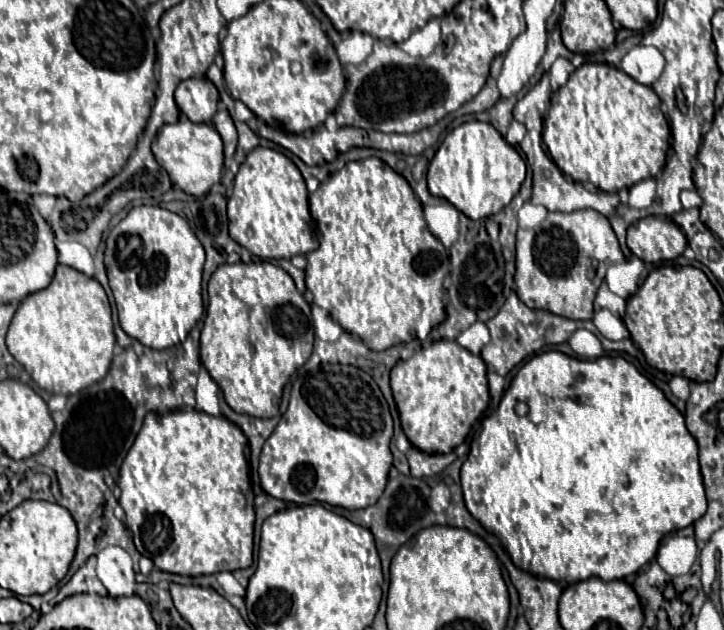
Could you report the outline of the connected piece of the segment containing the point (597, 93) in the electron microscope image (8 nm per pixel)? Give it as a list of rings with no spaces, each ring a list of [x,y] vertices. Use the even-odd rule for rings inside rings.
[[[585,63],[571,73],[569,81],[559,87],[551,99],[553,107],[544,117],[543,143],[549,149],[551,159],[565,175],[581,183],[589,181],[601,191],[619,191],[643,179],[655,177],[663,169],[667,161],[671,131],[661,111],[661,101],[651,87],[637,83],[625,71],[613,65]]]

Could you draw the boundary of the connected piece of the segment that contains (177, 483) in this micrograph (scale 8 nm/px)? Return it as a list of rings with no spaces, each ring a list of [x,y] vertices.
[[[175,411],[175,413],[167,413],[167,415],[157,415],[157,413],[149,413],[145,417],[145,423],[133,443],[133,447],[129,449],[127,457],[125,457],[121,465],[121,473],[119,473],[119,489],[121,489],[121,497],[119,497],[119,505],[125,512],[125,525],[131,531],[133,539],[135,539],[135,547],[141,555],[153,559],[155,567],[167,573],[177,573],[177,575],[187,575],[187,577],[197,577],[197,575],[209,575],[209,573],[219,573],[219,571],[235,571],[235,569],[245,569],[253,563],[253,537],[255,524],[255,506],[254,493],[251,491],[251,480],[249,472],[249,443],[247,437],[243,435],[243,431],[231,423],[225,417],[213,417],[213,415],[205,415],[203,411]]]

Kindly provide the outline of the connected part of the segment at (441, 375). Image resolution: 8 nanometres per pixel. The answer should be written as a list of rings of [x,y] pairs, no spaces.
[[[413,339],[418,343],[418,347],[414,354],[404,359],[401,357],[397,361],[397,365],[391,369],[391,391],[393,397],[395,397],[395,403],[397,403],[397,409],[399,409],[399,415],[401,415],[401,427],[407,435],[407,439],[411,441],[413,447],[417,447],[419,451],[425,451],[425,453],[451,453],[457,445],[461,445],[471,429],[471,425],[479,419],[479,415],[487,409],[487,403],[489,403],[489,387],[487,387],[487,371],[485,371],[485,361],[479,357],[479,355],[473,355],[469,351],[465,351],[457,341],[449,341],[449,339],[441,339],[441,341],[435,341],[435,343],[423,342],[419,339]]]

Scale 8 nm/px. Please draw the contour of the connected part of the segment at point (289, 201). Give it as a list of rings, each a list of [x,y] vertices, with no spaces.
[[[255,147],[253,151],[247,153],[247,159],[241,163],[235,177],[233,195],[229,197],[229,203],[227,203],[231,239],[235,239],[239,245],[243,245],[245,249],[249,249],[253,255],[261,259],[291,259],[295,255],[307,255],[315,251],[319,247],[319,241],[317,241],[317,231],[309,211],[307,197],[309,197],[307,185],[297,165],[289,157],[273,149]]]

